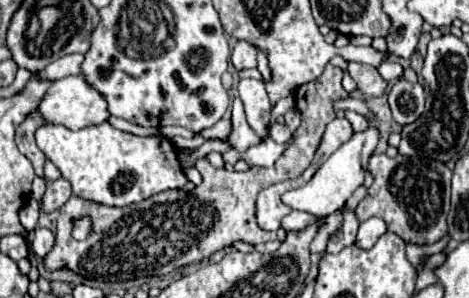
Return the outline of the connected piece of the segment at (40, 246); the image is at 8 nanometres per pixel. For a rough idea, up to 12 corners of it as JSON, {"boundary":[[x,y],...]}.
{"boundary":[[37,227],[31,245],[37,257],[45,257],[55,245],[49,229]]}

